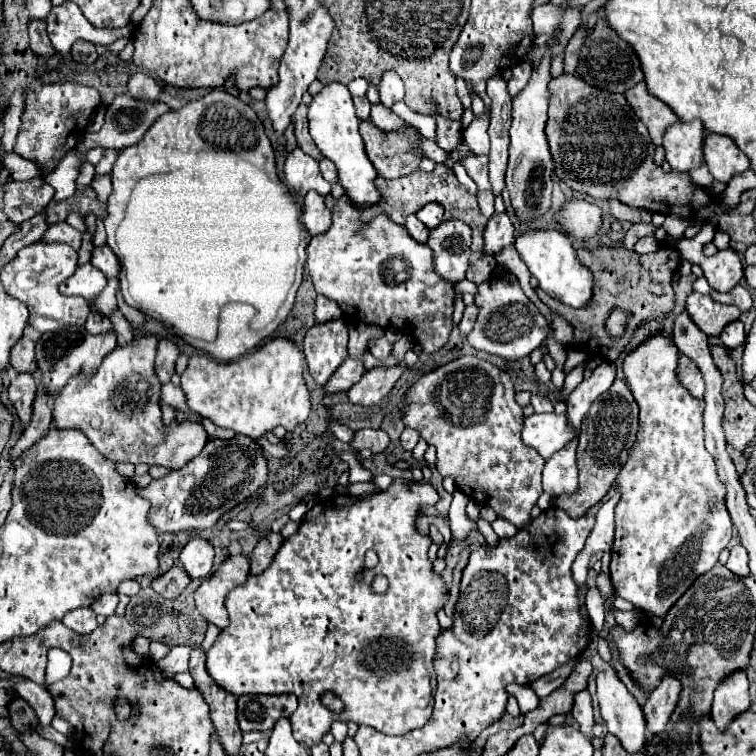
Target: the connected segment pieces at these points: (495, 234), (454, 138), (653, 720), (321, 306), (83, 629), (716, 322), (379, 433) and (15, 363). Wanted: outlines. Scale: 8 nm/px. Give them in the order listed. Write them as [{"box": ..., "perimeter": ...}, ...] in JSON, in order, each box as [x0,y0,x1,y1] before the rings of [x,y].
[{"box":[485,212,515,256],"perimeter":[[[505,212],[491,216],[489,224],[485,228],[485,254],[487,256],[501,254],[501,250],[505,246],[513,244],[513,232],[515,232],[515,228]]]},{"box":[433,114,463,152],"perimeter":[[[433,114],[435,122],[437,122],[437,146],[443,148],[443,150],[449,150],[453,152],[461,142],[463,142],[463,126],[459,120],[449,120],[449,118],[443,118],[439,114]]]},{"box":[643,676,681,738],"perimeter":[[[665,676],[661,684],[649,694],[647,704],[643,706],[649,738],[659,734],[669,722],[669,716],[675,710],[675,704],[679,700],[679,692],[681,692],[681,682],[675,680],[673,676]]]},{"box":[315,296,341,322],"perimeter":[[[317,296],[317,302],[315,302],[315,320],[317,322],[329,322],[329,320],[335,320],[335,318],[341,318],[341,308],[337,302],[325,298],[325,296]]]},{"box":[63,606,97,634],"perimeter":[[[81,606],[73,612],[67,612],[63,618],[63,624],[67,624],[71,630],[75,630],[79,634],[89,634],[97,628],[95,612],[89,606]]]},{"box":[687,294,741,336],"perimeter":[[[689,294],[687,298],[687,308],[689,318],[707,334],[707,336],[719,336],[721,330],[739,318],[741,310],[737,306],[727,306],[711,300],[709,296],[703,294]]]},{"box":[351,430,389,454],"perimeter":[[[359,430],[359,432],[355,432],[355,438],[353,438],[351,446],[355,450],[369,448],[375,454],[381,454],[389,446],[389,436],[387,436],[385,430]]]},{"box":[11,336,37,374],"perimeter":[[[23,336],[11,350],[11,366],[17,372],[29,372],[33,374],[37,370],[35,362],[35,342],[31,342],[27,336]]]}]

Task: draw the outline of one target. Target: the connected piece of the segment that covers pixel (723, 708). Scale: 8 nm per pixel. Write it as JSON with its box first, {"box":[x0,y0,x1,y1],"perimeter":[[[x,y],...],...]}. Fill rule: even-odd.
{"box":[711,672,749,732],"perimeter":[[[735,672],[733,676],[725,678],[717,690],[713,700],[711,718],[715,726],[723,732],[739,714],[749,710],[749,682],[745,672]]]}

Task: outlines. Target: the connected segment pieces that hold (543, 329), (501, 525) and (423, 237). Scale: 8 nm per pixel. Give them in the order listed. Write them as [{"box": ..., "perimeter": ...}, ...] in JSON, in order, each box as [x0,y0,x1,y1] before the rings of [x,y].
[{"box":[467,276,549,360],"perimeter":[[[499,276],[489,278],[487,282],[479,284],[479,294],[475,296],[475,304],[479,304],[481,312],[477,316],[473,330],[467,334],[467,340],[475,350],[485,350],[505,360],[521,360],[529,356],[547,338],[549,324],[545,316],[523,294],[517,282],[507,284]]]},{"box":[491,518,519,538],"perimeter":[[[497,518],[491,526],[493,526],[493,530],[497,532],[497,536],[499,536],[499,538],[513,538],[513,536],[519,532],[519,528],[511,526],[511,522],[501,520],[501,518]]]},{"box":[405,214,429,244],"perimeter":[[[413,214],[413,216],[407,216],[407,220],[405,220],[405,228],[409,230],[411,238],[415,238],[415,240],[421,242],[421,244],[427,244],[429,228],[427,228],[415,214]]]}]

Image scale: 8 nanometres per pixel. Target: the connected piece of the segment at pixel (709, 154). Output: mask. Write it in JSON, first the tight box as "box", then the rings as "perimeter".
{"box":[705,134,749,182],"perimeter":[[[707,134],[705,136],[705,164],[711,176],[719,182],[729,182],[733,174],[749,168],[747,156],[735,148],[729,136]]]}

